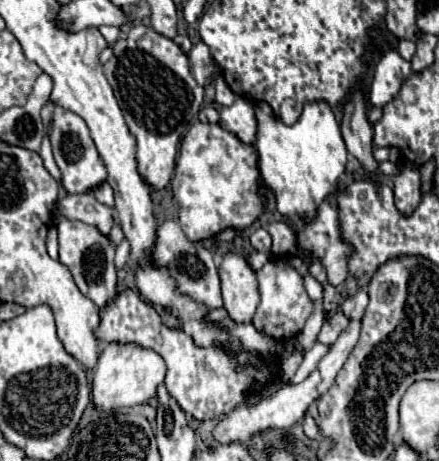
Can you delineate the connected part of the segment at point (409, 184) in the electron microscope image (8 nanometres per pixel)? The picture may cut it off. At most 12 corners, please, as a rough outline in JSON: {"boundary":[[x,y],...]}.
{"boundary":[[406,166],[394,180],[396,208],[410,216],[422,198],[420,172]]}

